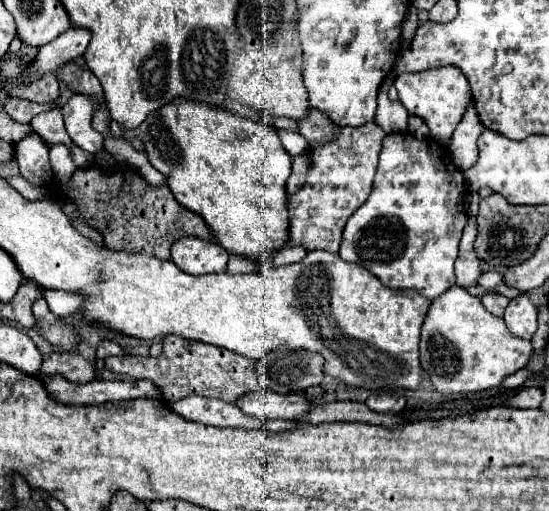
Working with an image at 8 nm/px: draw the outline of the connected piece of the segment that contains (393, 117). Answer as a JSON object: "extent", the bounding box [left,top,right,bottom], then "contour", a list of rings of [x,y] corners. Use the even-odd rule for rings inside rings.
{"extent":[375,88,409,132],"contour":[[[381,88],[379,90],[379,104],[377,104],[377,114],[375,122],[387,132],[406,132],[409,113],[401,102],[391,102],[387,92]]]}

